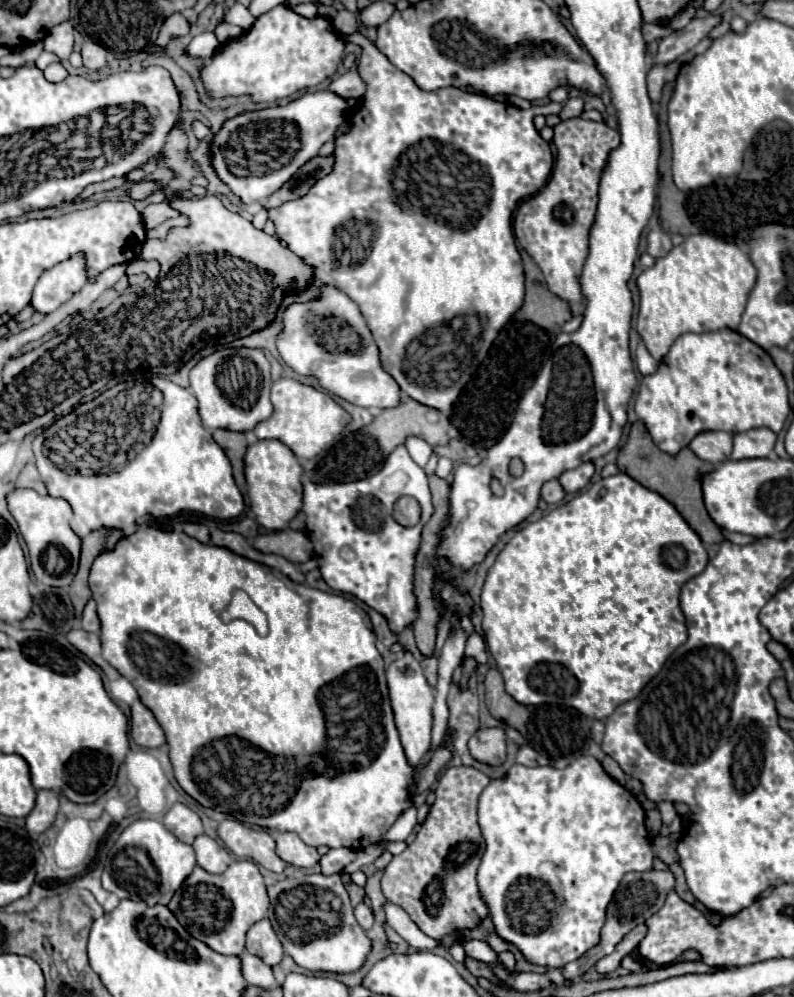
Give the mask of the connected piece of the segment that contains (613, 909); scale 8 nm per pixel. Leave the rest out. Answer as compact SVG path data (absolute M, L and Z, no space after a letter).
M653 869L653 871L647 871L647 873L627 873L627 875L623 877L621 885L619 885L619 889L615 891L613 901L611 901L609 907L607 907L607 923L605 923L603 929L601 929L601 943L595 945L593 949L589 949L581 959L577 959L577 961L573 961L573 963L567 963L567 965L561 969L563 977L569 979L569 981L575 981L575 979L579 979L583 973L587 973L589 969L593 969L595 963L597 963L601 957L613 953L613 949L617 947L617 943L621 941L621 937L625 937L625 933L629 933L635 925L645 923L653 913L657 913L657 911L661 909L661 905L665 903L667 893L673 889L673 885L675 885L675 877L673 877L673 873L671 873L669 869L667 869L667 871L655 871L655 869Z

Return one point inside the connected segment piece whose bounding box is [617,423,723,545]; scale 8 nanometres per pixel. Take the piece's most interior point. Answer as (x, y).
(678, 479)

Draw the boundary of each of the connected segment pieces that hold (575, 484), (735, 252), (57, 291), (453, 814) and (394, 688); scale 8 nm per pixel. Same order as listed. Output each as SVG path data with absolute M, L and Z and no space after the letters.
M585 461L585 463L581 463L577 469L565 471L565 473L559 477L559 481L561 481L561 485L563 485L563 489L565 489L567 493L577 493L577 491L581 491L581 489L589 483L589 479L593 477L593 473L595 473L593 463L591 463L591 461Z
M691 235L637 277L641 299L637 333L647 351L661 361L673 341L683 333L707 333L723 327L737 329L755 281L757 269L737 245L713 235Z
M77 253L53 269L47 269L33 291L31 305L39 313L53 313L63 303L67 303L75 293L83 289L87 283L87 269L85 269L85 255Z
M449 767L439 777L437 799L415 841L385 867L381 879L383 895L389 903L405 909L415 925L435 941L477 929L487 917L487 907L479 895L475 877L485 851L485 839L477 825L477 801L489 781L485 773L473 767Z
M405 653L401 659L393 661L387 667L387 683L389 683L389 699L395 713L395 725L399 729L399 737L407 755L409 765L417 765L425 751L431 745L431 727L433 727L433 691L421 671L421 665L415 661L411 653Z

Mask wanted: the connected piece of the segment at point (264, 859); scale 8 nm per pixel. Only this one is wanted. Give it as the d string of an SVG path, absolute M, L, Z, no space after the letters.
M227 819L219 825L217 833L225 847L239 857L247 857L273 873L281 873L287 867L287 861L281 861L275 853L273 837L263 829L243 827L239 821Z

